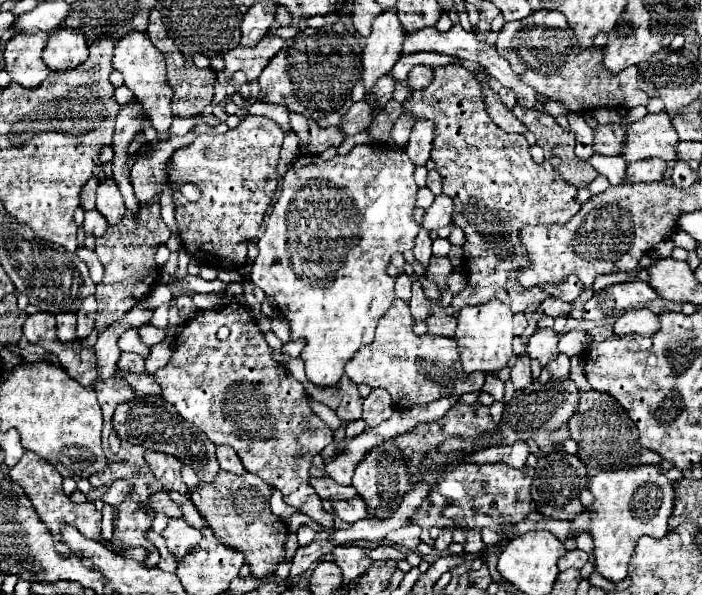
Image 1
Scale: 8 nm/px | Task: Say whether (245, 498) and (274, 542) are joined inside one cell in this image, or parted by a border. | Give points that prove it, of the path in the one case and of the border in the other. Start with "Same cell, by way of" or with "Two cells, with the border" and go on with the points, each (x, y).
Same cell, by way of (258, 525), (270, 540)

